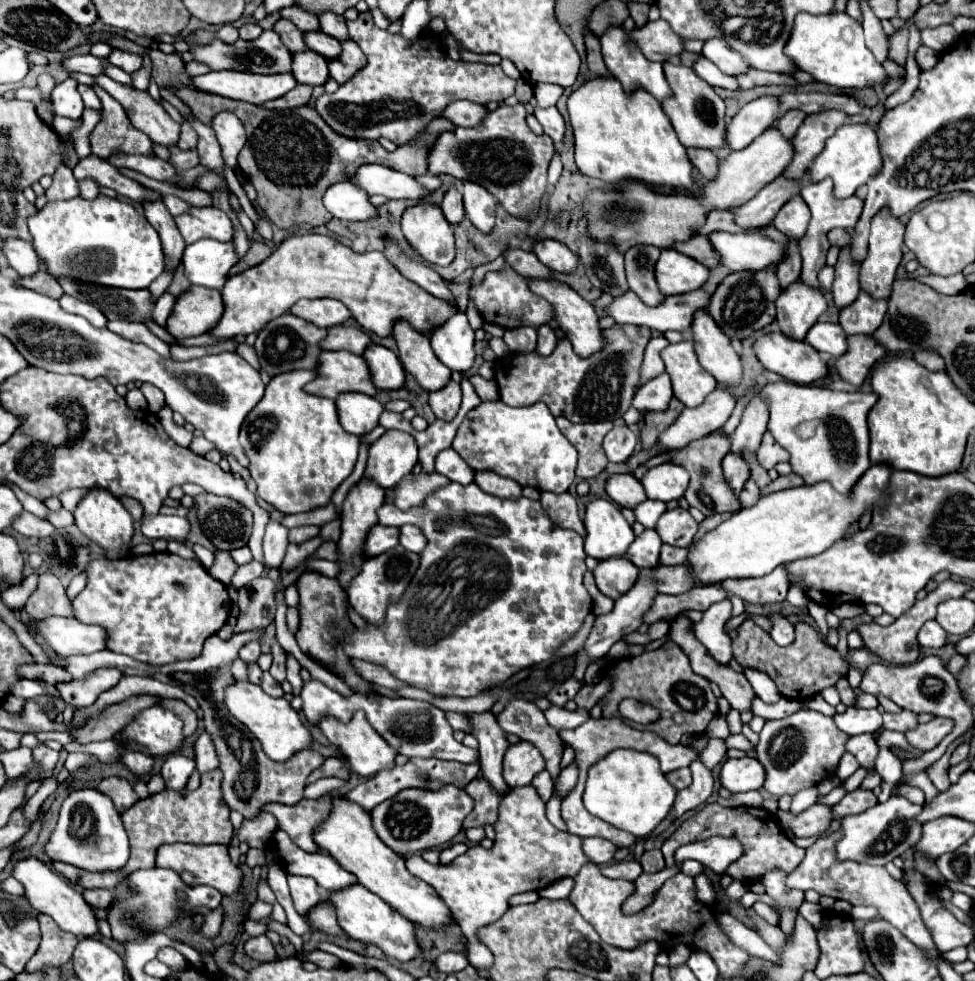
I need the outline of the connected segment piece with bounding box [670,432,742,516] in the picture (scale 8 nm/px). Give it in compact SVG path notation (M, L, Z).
M714 432L714 434L710 434L710 436L702 438L702 440L692 442L688 448L698 450L700 456L694 456L694 454L688 456L696 464L688 464L688 458L684 458L682 452L676 452L676 450L670 452L672 454L672 462L680 464L682 468L686 468L688 474L690 474L690 486L688 486L688 490L684 494L686 502L690 506L698 508L704 516L714 516L714 514L722 514L722 512L738 512L738 510L742 510L738 496L732 492L732 488L728 486L728 482L726 482L726 478L722 474L722 458L724 458L724 454L730 452L730 440L728 440L728 436L724 436L720 432Z

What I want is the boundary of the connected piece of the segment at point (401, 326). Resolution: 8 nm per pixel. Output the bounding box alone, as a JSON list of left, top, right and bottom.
[394,322,452,392]

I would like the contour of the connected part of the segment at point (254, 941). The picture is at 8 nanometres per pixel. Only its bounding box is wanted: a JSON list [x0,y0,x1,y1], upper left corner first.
[244,934,278,962]

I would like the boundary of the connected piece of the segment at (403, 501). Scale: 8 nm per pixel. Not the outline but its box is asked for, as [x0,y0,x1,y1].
[394,472,450,510]

